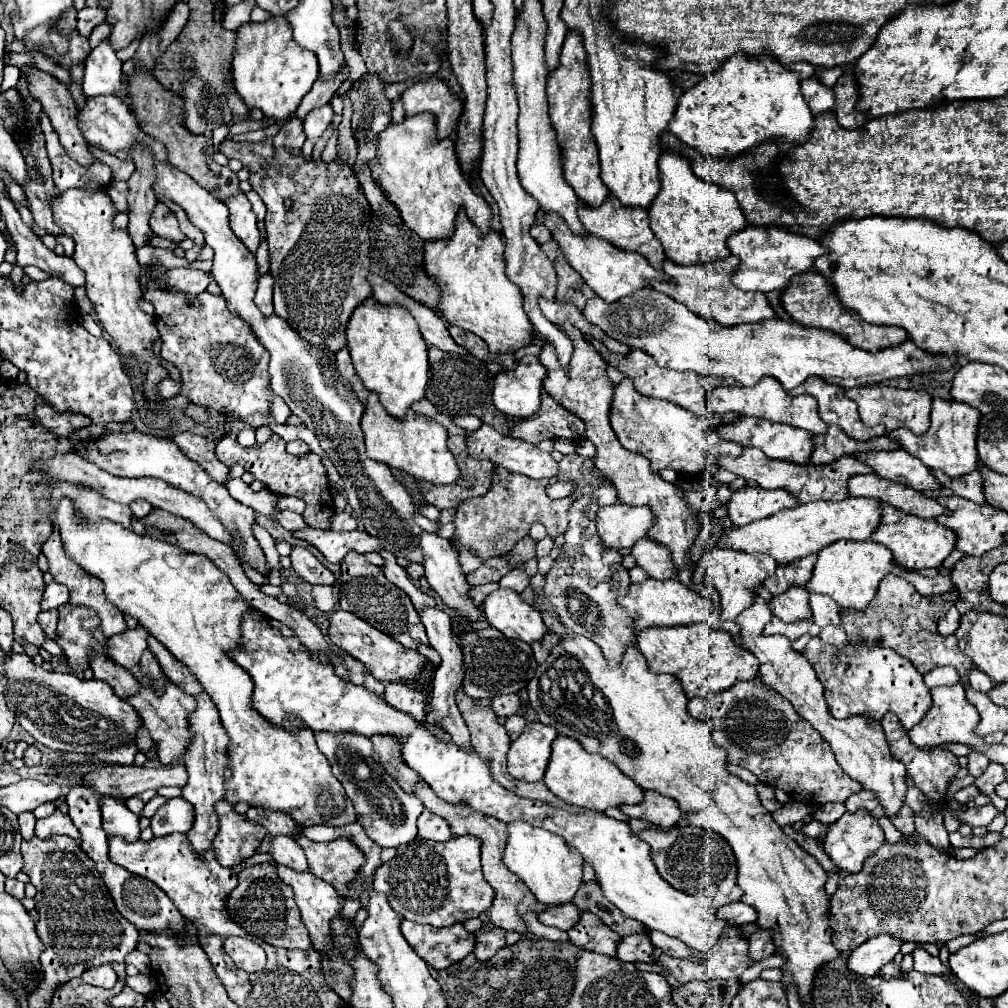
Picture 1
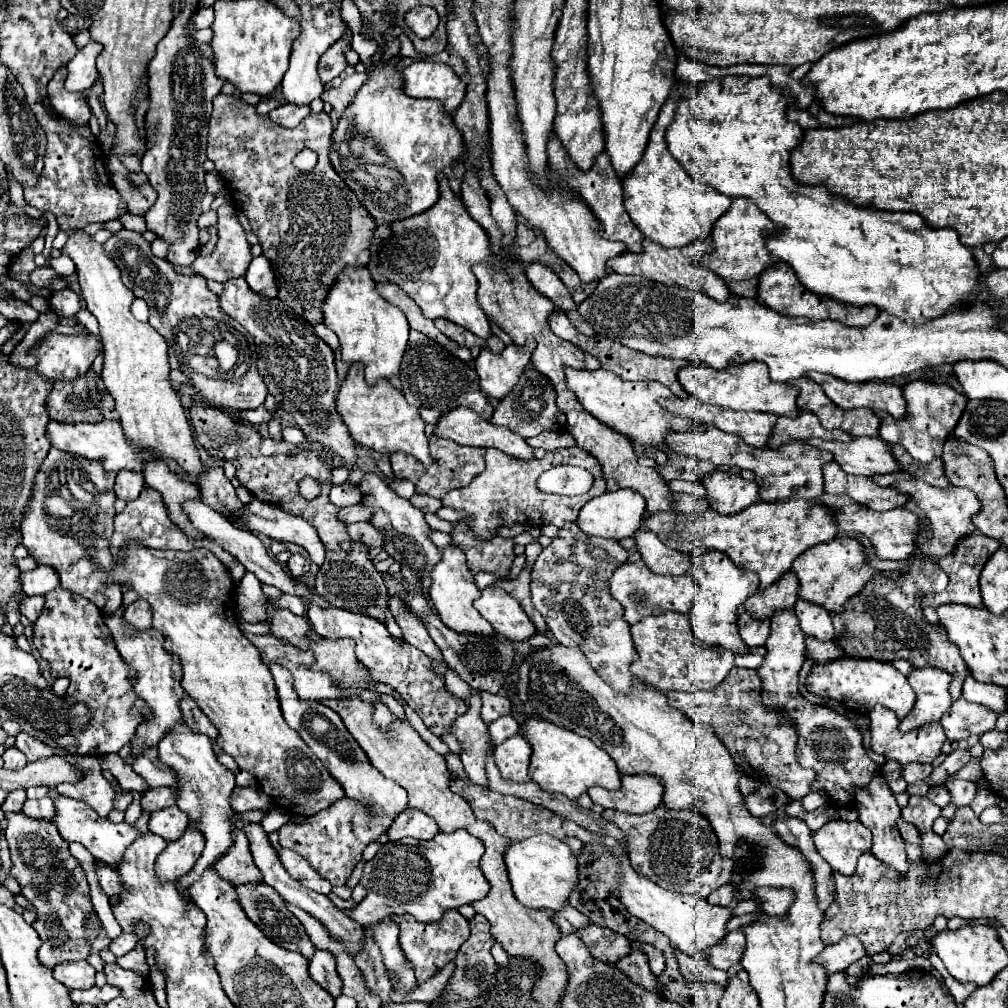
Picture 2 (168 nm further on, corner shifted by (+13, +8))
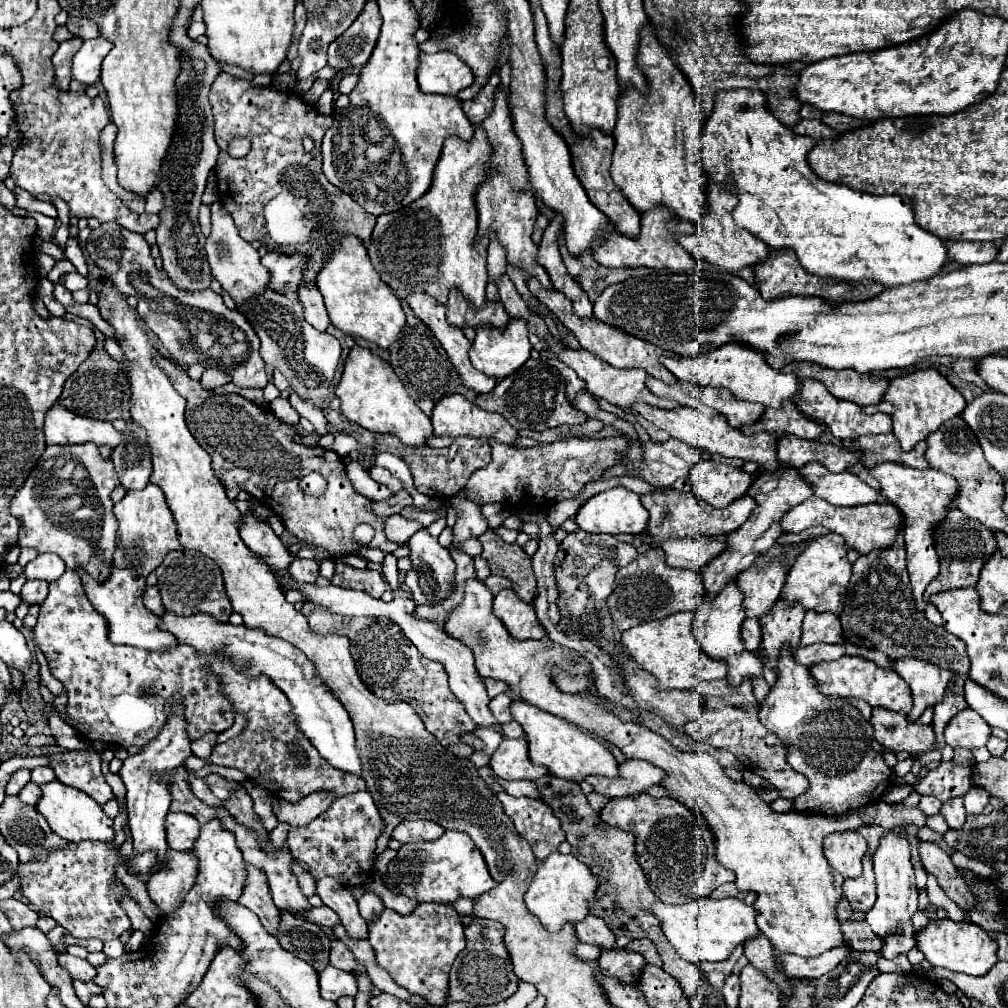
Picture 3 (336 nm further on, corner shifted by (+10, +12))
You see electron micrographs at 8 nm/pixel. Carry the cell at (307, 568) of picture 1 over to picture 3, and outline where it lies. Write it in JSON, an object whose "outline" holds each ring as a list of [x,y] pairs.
{"outline":[[[293,558],[289,572],[295,580],[307,584],[307,582],[315,582],[317,574],[319,574],[319,564],[315,560],[305,560],[305,558]]]}

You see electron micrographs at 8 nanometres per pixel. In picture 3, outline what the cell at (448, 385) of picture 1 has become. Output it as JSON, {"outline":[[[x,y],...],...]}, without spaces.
{"outline":[[[403,302],[403,310],[407,314],[407,324],[401,330],[399,340],[389,348],[389,354],[391,354],[391,366],[397,372],[397,376],[403,380],[407,394],[413,400],[431,398],[433,402],[437,402],[445,396],[451,396],[451,394],[463,394],[467,400],[475,402],[477,394],[473,390],[463,388],[459,372],[455,372],[451,360],[447,358],[447,352],[443,350],[439,340],[433,336],[433,332],[413,316],[413,312],[409,310],[409,306],[405,302]]]}

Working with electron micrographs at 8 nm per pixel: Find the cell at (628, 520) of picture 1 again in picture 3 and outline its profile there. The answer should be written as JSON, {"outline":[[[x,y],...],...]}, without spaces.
{"outline":[[[615,486],[611,490],[605,490],[593,498],[589,498],[577,512],[575,522],[579,528],[583,528],[585,532],[593,532],[593,534],[639,534],[649,520],[649,512],[643,508],[639,494],[623,488],[623,486]]]}

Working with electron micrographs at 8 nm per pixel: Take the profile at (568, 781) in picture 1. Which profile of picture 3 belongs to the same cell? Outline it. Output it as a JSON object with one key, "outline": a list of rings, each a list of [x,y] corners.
{"outline":[[[513,700],[511,714],[513,714],[513,720],[519,722],[525,730],[531,762],[545,766],[549,774],[571,780],[571,782],[583,782],[585,776],[591,776],[591,774],[607,776],[607,778],[619,776],[615,756],[603,744],[593,740],[589,734],[581,732],[575,724],[559,716],[553,716],[545,710],[539,710],[537,706],[531,706],[523,700]]]}

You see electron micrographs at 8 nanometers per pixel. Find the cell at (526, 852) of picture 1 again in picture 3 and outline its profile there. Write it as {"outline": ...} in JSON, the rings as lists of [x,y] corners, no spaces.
{"outline":[[[551,852],[545,860],[535,860],[535,872],[527,878],[525,904],[549,932],[557,932],[565,922],[579,922],[589,914],[589,900],[595,894],[597,878],[573,854]]]}

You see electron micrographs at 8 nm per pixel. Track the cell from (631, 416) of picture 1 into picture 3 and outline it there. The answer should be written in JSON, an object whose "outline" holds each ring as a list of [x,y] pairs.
{"outline":[[[551,334],[547,336],[547,342],[549,342],[551,350],[557,354],[557,358],[577,372],[577,376],[585,382],[585,390],[587,390],[591,396],[603,398],[603,400],[607,400],[607,402],[611,402],[611,404],[615,404],[615,406],[619,406],[619,408],[623,408],[623,410],[631,410],[633,404],[637,404],[637,402],[649,404],[649,406],[653,406],[653,408],[663,408],[663,410],[673,410],[673,408],[677,408],[675,402],[671,402],[671,400],[667,400],[667,398],[657,398],[655,394],[651,394],[651,390],[649,390],[647,384],[645,384],[645,380],[649,378],[647,372],[643,372],[643,370],[639,370],[639,368],[633,368],[633,370],[617,370],[617,368],[609,366],[607,362],[603,362],[601,358],[593,356],[593,354],[587,352],[587,350],[577,350],[577,352],[575,352],[575,350],[565,348],[563,344],[555,342],[555,340],[551,338]]]}

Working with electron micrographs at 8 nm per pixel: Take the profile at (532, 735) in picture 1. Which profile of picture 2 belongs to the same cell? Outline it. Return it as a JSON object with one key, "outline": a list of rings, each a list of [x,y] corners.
{"outline":[[[516,734],[494,748],[494,762],[506,780],[526,782],[530,780],[528,776],[530,754],[532,754],[530,744],[524,740],[522,734]]]}

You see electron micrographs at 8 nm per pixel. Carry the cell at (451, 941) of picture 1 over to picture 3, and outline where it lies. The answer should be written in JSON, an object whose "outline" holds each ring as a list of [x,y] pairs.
{"outline":[[[419,904],[407,916],[385,908],[381,918],[369,928],[369,942],[377,954],[377,964],[391,974],[397,986],[425,996],[429,1004],[443,1006],[447,996],[449,968],[457,954],[465,948],[463,930],[465,926],[461,916],[453,906]]]}

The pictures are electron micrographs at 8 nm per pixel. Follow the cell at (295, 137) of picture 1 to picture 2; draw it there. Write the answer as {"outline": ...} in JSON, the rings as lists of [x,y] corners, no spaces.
{"outline":[[[284,104],[270,112],[270,118],[286,128],[298,126],[306,116],[310,114],[310,106],[296,106],[296,104]]]}

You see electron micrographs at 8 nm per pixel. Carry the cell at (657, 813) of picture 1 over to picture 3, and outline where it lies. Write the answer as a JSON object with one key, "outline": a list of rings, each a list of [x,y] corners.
{"outline":[[[625,760],[619,766],[619,778],[587,776],[585,780],[593,786],[597,794],[603,794],[607,798],[625,798],[647,792],[651,786],[661,784],[665,776],[667,776],[665,770],[645,760]]]}

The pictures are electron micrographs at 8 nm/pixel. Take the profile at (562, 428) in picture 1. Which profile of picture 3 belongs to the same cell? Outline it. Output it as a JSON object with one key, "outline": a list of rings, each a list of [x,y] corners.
{"outline":[[[529,358],[519,372],[513,372],[511,376],[497,382],[497,386],[487,392],[479,394],[475,404],[479,408],[485,408],[487,412],[501,414],[509,424],[513,424],[517,430],[529,428],[529,430],[549,430],[559,424],[581,424],[585,422],[583,412],[575,410],[565,394],[565,380],[561,374],[549,366],[543,360]]]}

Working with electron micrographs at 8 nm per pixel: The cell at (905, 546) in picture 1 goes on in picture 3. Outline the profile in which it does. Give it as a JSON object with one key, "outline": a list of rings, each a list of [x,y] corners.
{"outline":[[[811,496],[805,502],[801,502],[799,506],[791,508],[791,512],[787,512],[787,516],[783,516],[783,520],[781,520],[781,528],[785,532],[795,532],[795,534],[805,528],[811,528],[811,526],[825,526],[827,530],[841,534],[845,538],[847,546],[853,546],[859,554],[891,548],[891,544],[895,544],[895,536],[897,536],[901,524],[903,524],[903,514],[899,512],[897,506],[893,506],[889,502],[835,508],[835,506],[827,504],[825,500],[819,500],[817,496]]]}

